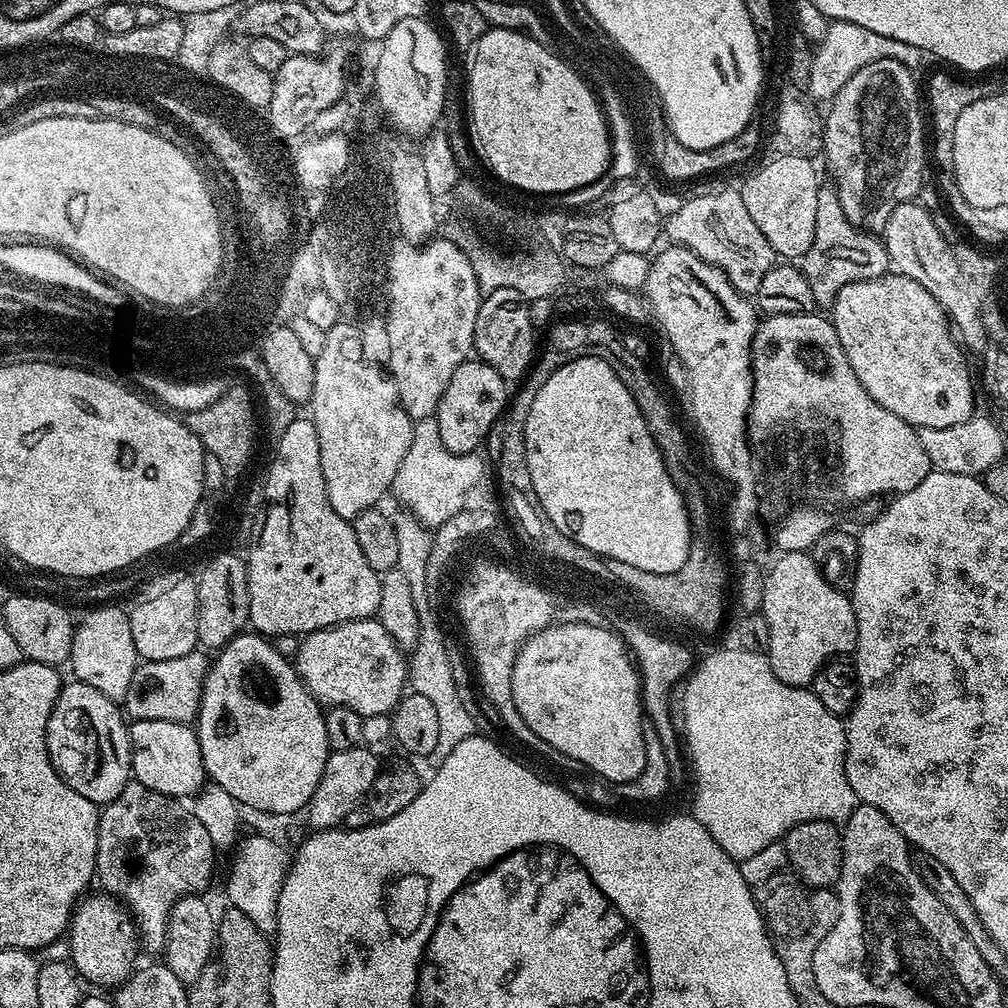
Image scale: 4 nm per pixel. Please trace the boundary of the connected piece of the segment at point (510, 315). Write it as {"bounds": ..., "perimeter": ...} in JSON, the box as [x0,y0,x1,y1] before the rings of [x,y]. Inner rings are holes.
{"bounds":[474,288,534,382],"perimeter":[[[499,288],[487,293],[480,301],[478,322],[474,322],[475,355],[485,360],[502,378],[509,382],[520,382],[527,376],[534,359],[529,355],[531,347],[531,328],[528,327],[529,301],[518,290]]]}

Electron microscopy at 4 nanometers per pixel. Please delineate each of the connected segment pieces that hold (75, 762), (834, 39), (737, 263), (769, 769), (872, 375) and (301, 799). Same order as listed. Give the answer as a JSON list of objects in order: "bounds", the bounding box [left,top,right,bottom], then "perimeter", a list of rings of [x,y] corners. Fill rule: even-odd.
[{"bounds":[48,683,133,806],"perimeter":[[[71,683],[61,687],[48,719],[48,757],[60,777],[82,798],[103,806],[114,802],[133,779],[129,725],[117,701],[98,694],[94,686]]]},{"bounds":[812,20,934,102],"perimeter":[[[842,20],[842,26],[832,22],[832,32],[828,31],[826,46],[822,47],[822,58],[815,62],[815,71],[812,72],[812,92],[816,96],[824,96],[830,102],[862,70],[862,66],[870,66],[870,62],[878,62],[882,58],[890,58],[902,62],[902,66],[919,70],[931,69],[934,58],[929,52],[924,52],[918,46],[910,46],[906,42],[898,42],[898,38],[886,38],[882,34],[874,34],[874,30],[866,30],[866,26],[854,26],[854,22]]]},{"bounds":[666,187,778,298],"perimeter":[[[735,187],[725,192],[708,192],[705,196],[690,197],[669,220],[667,217],[666,236],[672,239],[669,241],[673,245],[688,248],[698,254],[698,258],[722,269],[726,278],[730,278],[734,290],[749,298],[755,297],[766,270],[770,270],[778,260],[770,242],[766,242],[766,234],[762,234],[754,218],[750,218],[746,202],[742,202]]]},{"bounds":[682,646,857,861],"perimeter":[[[739,646],[724,648],[721,652],[712,652],[704,661],[697,663],[687,677],[684,688],[684,728],[682,724],[682,740],[686,745],[686,756],[690,761],[690,772],[696,775],[696,793],[692,796],[691,815],[696,817],[702,826],[726,850],[726,854],[734,861],[743,861],[744,852],[752,856],[763,848],[787,836],[788,831],[802,822],[811,820],[831,820],[833,822],[847,822],[850,814],[856,809],[857,799],[850,782],[846,778],[844,769],[844,755],[848,745],[848,730],[845,721],[836,716],[822,702],[818,702],[816,695],[808,688],[795,688],[779,680],[770,666],[767,655],[759,651],[748,651]],[[744,816],[757,816],[756,825],[749,832],[744,832]]]},{"bounds":[830,274,976,430],"perimeter":[[[893,274],[875,276],[872,280],[842,286],[830,306],[830,312],[838,342],[842,342],[842,350],[854,374],[858,374],[858,382],[862,382],[870,398],[890,410],[890,414],[898,414],[898,418],[917,430],[958,426],[958,422],[966,422],[972,417],[976,396],[972,393],[972,378],[964,362],[965,353],[950,327],[947,312],[929,290],[908,277]]]},{"bounds":[194,630,328,816],"perimeter":[[[248,630],[243,634],[236,636],[230,643],[224,645],[215,653],[214,659],[211,661],[208,676],[205,678],[204,690],[200,698],[199,711],[194,719],[194,727],[196,729],[196,737],[200,743],[202,750],[202,762],[207,779],[211,783],[216,784],[222,790],[226,790],[226,794],[230,794],[236,800],[237,805],[243,806],[245,809],[253,808],[256,812],[273,812],[276,816],[288,816],[291,812],[307,809],[308,800],[314,794],[314,790],[318,786],[318,782],[322,778],[322,770],[328,761],[328,739],[326,738],[326,722],[324,721],[325,709],[310,694],[310,690],[304,684],[304,679],[296,673],[295,663],[291,659],[288,660],[275,648],[271,639],[265,638],[255,631]]]}]

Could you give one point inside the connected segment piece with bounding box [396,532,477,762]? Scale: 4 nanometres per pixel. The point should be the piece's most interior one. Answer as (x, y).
(431, 674)

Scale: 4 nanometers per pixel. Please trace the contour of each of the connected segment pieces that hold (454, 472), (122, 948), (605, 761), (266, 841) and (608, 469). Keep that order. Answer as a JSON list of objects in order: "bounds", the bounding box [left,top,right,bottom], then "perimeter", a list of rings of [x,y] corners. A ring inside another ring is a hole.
[{"bounds":[390,419,481,523],"perimeter":[[[436,419],[417,420],[412,426],[412,441],[410,450],[406,450],[406,458],[402,458],[402,466],[398,466],[398,474],[394,478],[390,492],[394,497],[401,500],[405,509],[416,508],[416,512],[428,520],[428,523],[440,523],[445,517],[450,518],[456,515],[456,510],[460,508],[462,502],[468,501],[468,492],[471,488],[477,487],[481,483],[481,467],[476,460],[450,457],[444,449],[440,447],[438,433],[438,422]]]},{"bounds":[66,894,138,986],"perimeter":[[[88,894],[77,903],[68,925],[66,941],[72,947],[70,963],[85,981],[115,986],[127,980],[134,971],[138,933],[123,903],[107,894]]]},{"bounds":[512,622,646,786],"perimeter":[[[553,622],[531,633],[512,667],[512,693],[522,722],[569,761],[585,764],[602,779],[613,780],[616,786],[628,784],[642,773],[646,766],[642,722],[646,717],[640,699],[640,678],[628,648],[612,630],[596,625]]]},{"bounds":[227,836,290,934],"perimeter":[[[248,836],[241,842],[228,872],[227,903],[242,910],[242,914],[266,934],[275,933],[278,926],[278,898],[282,894],[289,863],[290,852],[278,841],[268,836]]]},{"bounds":[525,356,692,574],"perimeter":[[[597,356],[580,357],[577,360],[566,362],[561,369],[555,370],[550,378],[546,379],[542,388],[535,395],[531,403],[529,417],[526,419],[525,428],[526,466],[530,470],[532,494],[546,519],[554,524],[564,535],[571,536],[582,547],[589,548],[600,556],[608,559],[617,559],[618,562],[629,563],[640,570],[652,571],[654,574],[670,574],[678,571],[686,562],[688,551],[691,550],[692,526],[688,519],[688,510],[684,506],[684,498],[672,481],[672,475],[664,464],[664,456],[648,428],[644,416],[631,396],[630,390],[618,378],[611,366]]]}]

